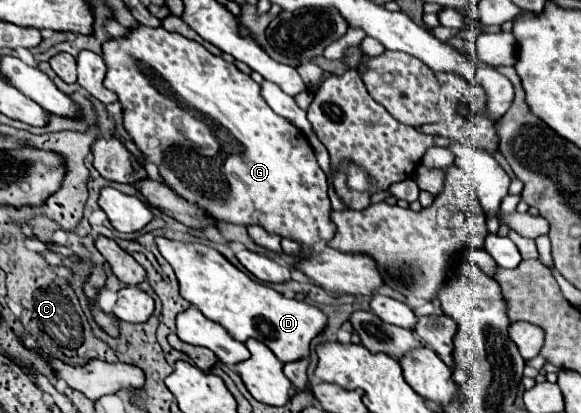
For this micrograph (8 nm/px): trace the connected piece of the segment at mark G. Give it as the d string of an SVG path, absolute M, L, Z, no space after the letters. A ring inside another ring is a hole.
M143 24L131 30L129 38L121 42L115 38L105 42L103 58L109 68L105 86L119 94L125 130L137 148L147 154L145 160L157 164L159 174L171 190L207 210L217 222L223 220L243 226L261 224L267 232L293 238L311 250L323 248L333 238L335 224L329 220L327 176L319 168L313 148L291 122L267 106L259 94L259 84L247 74L239 72L221 56L213 56L195 40ZM149 138L159 142L157 148L147 150Z

